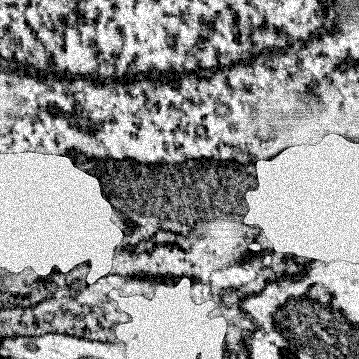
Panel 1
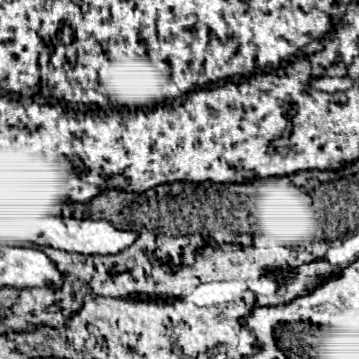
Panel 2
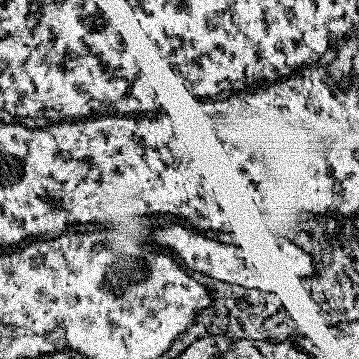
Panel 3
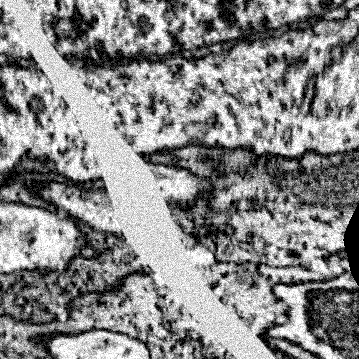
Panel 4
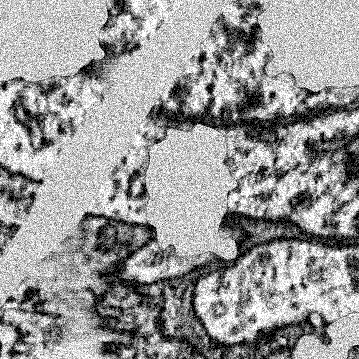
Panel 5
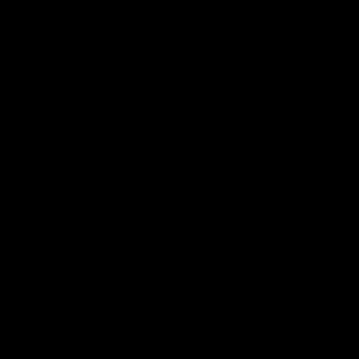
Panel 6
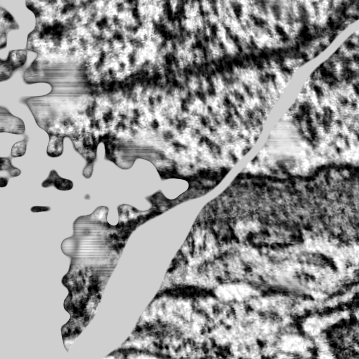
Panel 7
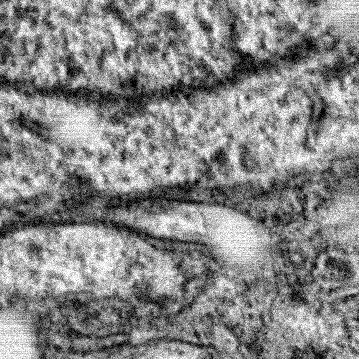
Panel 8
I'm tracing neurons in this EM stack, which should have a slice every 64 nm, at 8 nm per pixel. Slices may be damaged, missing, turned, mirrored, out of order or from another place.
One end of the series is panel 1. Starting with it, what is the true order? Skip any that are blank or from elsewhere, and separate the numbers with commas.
1, 2, 7, 4, 8, 5, 3

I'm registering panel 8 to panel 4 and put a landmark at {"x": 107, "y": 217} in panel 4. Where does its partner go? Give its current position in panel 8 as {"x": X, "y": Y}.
{"x": 163, "y": 223}

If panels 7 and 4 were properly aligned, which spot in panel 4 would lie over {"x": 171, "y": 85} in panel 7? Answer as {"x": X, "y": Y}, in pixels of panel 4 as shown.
{"x": 181, "y": 57}

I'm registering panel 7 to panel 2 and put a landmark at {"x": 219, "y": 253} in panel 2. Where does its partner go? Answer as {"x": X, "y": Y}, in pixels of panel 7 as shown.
{"x": 245, "y": 243}

